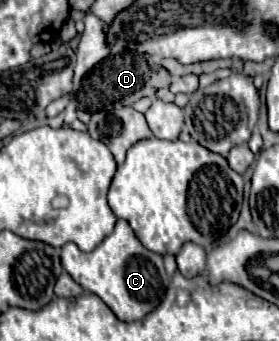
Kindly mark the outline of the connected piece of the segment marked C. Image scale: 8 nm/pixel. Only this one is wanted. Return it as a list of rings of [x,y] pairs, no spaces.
[[[118,220],[110,236],[92,252],[82,252],[74,242],[62,246],[64,270],[88,292],[100,296],[108,308],[124,322],[134,322],[152,312],[164,298],[170,284],[162,256],[144,248],[126,220]]]

